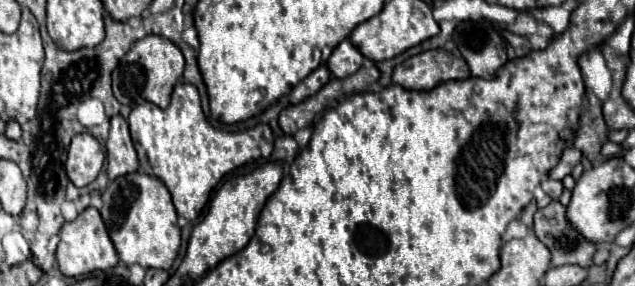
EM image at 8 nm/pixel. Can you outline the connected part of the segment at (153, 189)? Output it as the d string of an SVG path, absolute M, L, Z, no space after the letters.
M130 173L114 179L102 193L102 221L110 233L110 239L118 251L118 257L126 265L142 265L144 269L170 269L180 249L178 215L172 205L166 185L158 177L146 173Z

